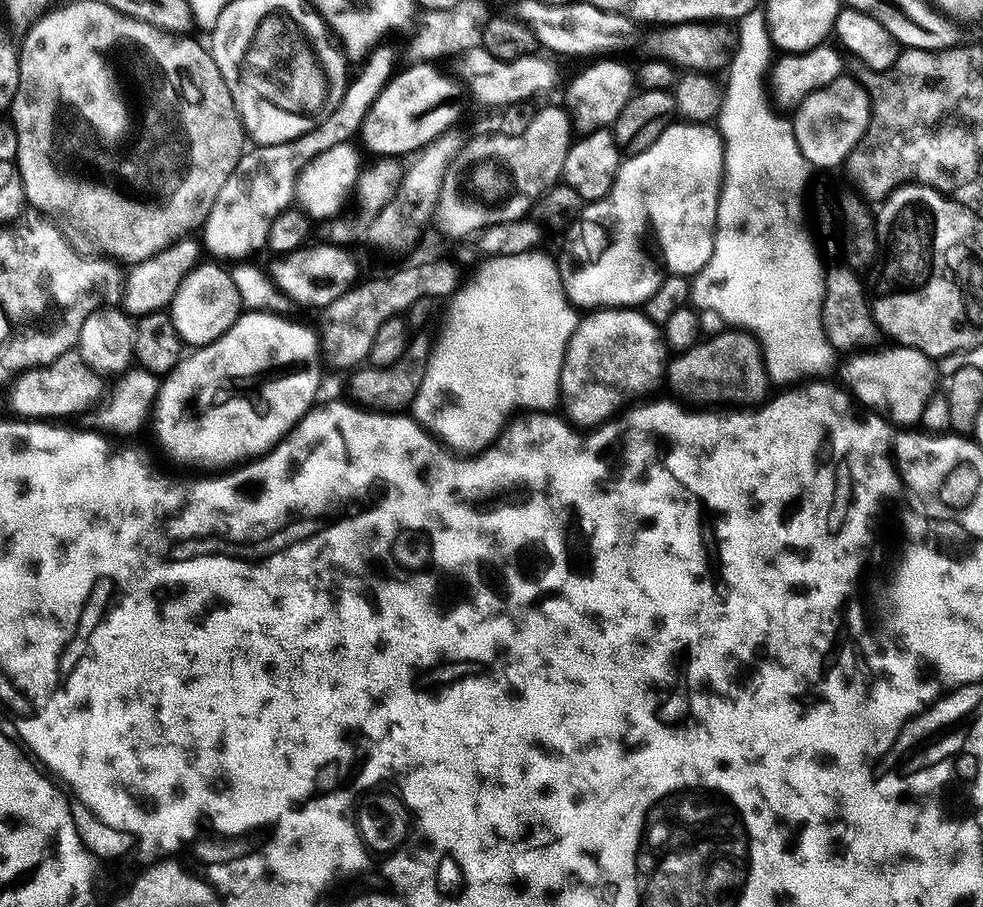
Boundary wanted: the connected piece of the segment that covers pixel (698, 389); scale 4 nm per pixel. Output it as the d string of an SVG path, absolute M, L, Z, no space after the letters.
M743 330L724 331L728 332L720 332L709 340L701 339L693 348L673 355L666 365L666 384L677 392L675 395L681 401L692 406L759 406L765 403L770 396L770 381L764 369L764 354L760 351L759 340Z

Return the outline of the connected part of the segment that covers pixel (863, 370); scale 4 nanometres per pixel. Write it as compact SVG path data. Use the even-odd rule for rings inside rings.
M899 346L881 347L879 350L860 350L849 355L840 368L839 379L857 401L896 426L916 426L926 410L928 400L937 391L938 368L933 357L913 348ZM848 383L848 384L847 384ZM860 399L860 400L859 400Z

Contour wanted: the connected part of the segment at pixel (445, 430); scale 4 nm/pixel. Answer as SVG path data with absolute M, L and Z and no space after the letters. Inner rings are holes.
M533 250L526 254L514 254L513 256L493 255L476 272L476 277L472 281L465 283L456 289L454 295L447 301L448 317L444 320L444 329L440 332L440 337L431 345L428 365L426 366L425 376L418 386L418 392L410 405L411 415L416 423L427 428L437 440L443 442L449 449L455 450L460 454L479 454L495 441L496 437L504 431L509 423L511 414L515 408L528 408L529 413L544 414L561 403L560 398L560 371L564 355L568 349L570 338L574 334L578 323L578 312L567 294L564 293L564 283L560 277L560 268L544 250Z

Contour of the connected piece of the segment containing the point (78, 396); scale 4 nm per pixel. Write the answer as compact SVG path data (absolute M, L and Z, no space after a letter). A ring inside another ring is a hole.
M73 350L62 354L54 362L41 368L30 368L19 373L12 384L12 408L20 418L56 418L52 416L72 416L84 412L91 404L96 404L106 392L102 376L83 361L79 352Z

